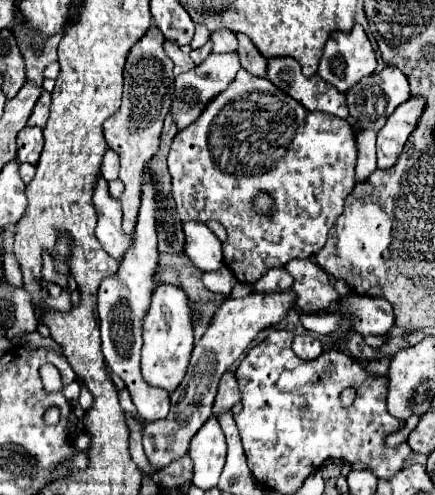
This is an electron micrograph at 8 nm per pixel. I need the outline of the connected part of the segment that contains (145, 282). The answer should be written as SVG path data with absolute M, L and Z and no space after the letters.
M150 167L144 169L142 175L142 205L138 213L138 223L134 231L134 243L128 253L120 261L120 269L106 277L98 289L98 317L100 317L100 333L102 333L102 353L106 365L112 373L122 377L126 383L132 401L138 409L140 419L144 423L152 423L164 419L170 409L170 393L148 385L140 375L140 349L142 349L142 317L150 305L150 295L154 291L154 275L160 263L158 251L158 181Z

